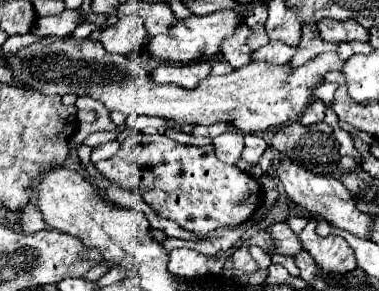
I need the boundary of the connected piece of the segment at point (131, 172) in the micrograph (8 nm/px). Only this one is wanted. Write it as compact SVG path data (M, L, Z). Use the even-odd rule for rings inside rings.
M133 134L115 156L95 166L105 178L137 190L161 218L177 222L201 240L221 226L239 226L261 204L257 180L235 166L219 162L213 146L181 146L165 134Z

